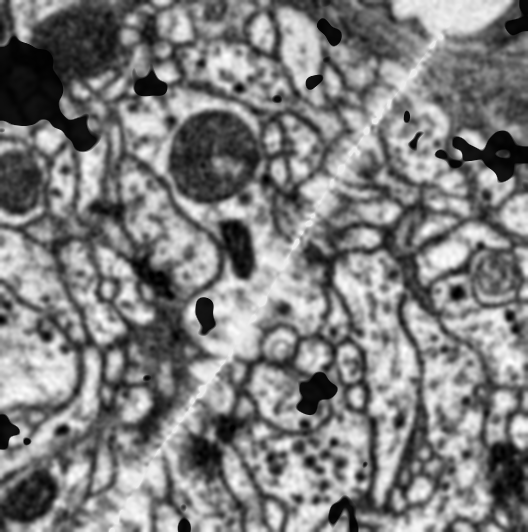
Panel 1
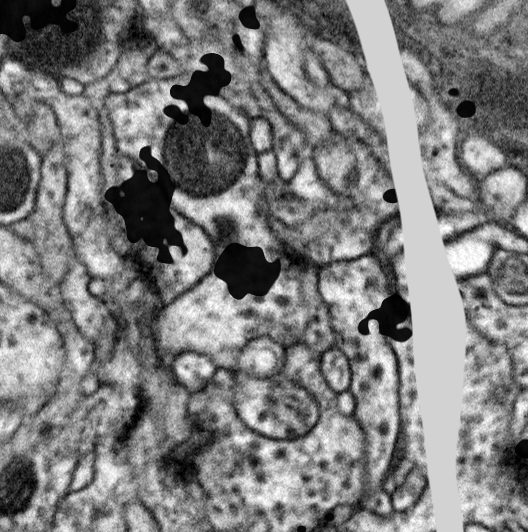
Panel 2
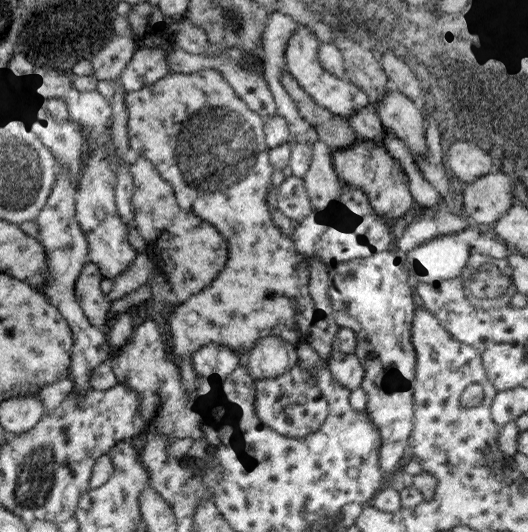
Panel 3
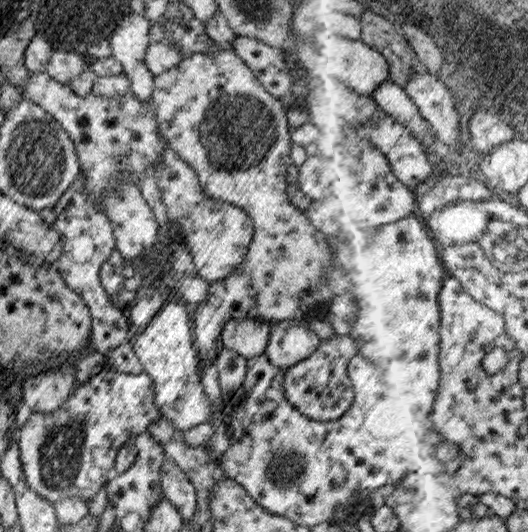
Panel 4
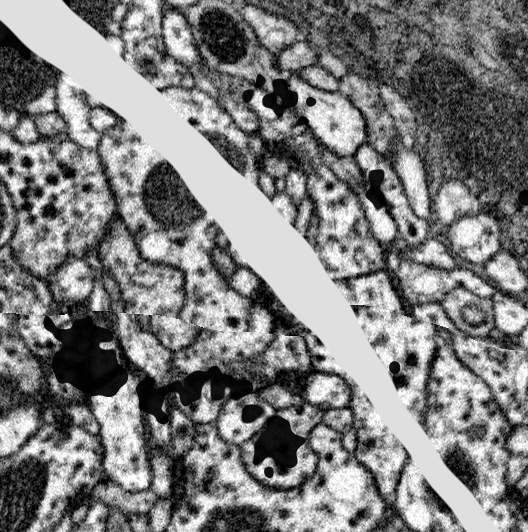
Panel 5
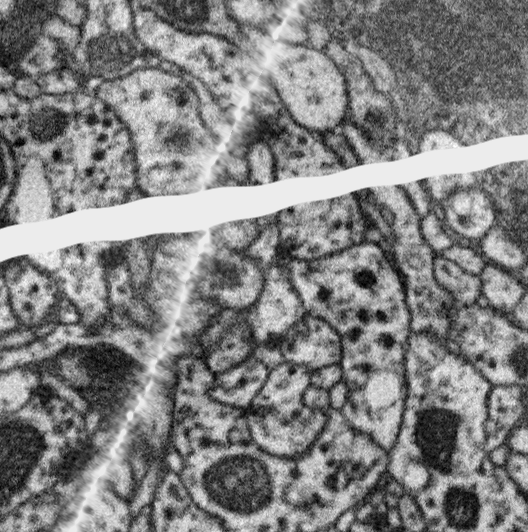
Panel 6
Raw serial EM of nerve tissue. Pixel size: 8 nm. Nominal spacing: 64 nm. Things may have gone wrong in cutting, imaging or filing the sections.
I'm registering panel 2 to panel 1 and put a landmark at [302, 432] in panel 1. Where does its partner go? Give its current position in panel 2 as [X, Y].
[287, 440]

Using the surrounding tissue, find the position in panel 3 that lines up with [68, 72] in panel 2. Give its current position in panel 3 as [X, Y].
[80, 70]

